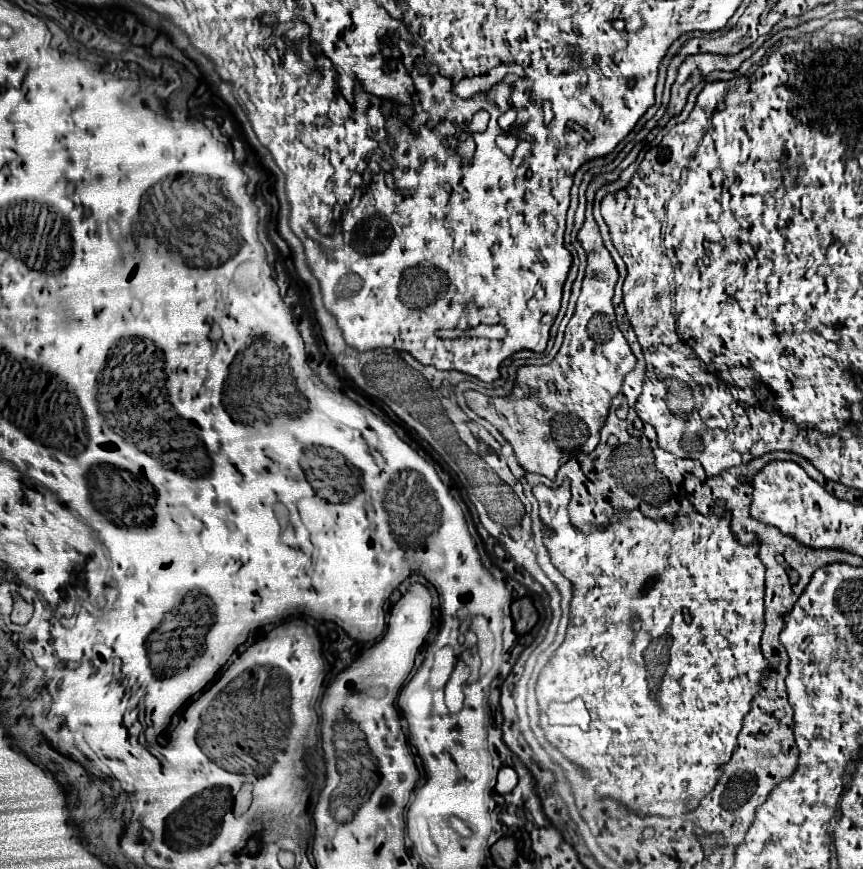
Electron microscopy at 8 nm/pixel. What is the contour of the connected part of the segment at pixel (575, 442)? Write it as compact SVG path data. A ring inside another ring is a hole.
M591 208L585 212L579 240L587 252L587 270L575 314L565 328L563 344L553 362L545 366L521 366L515 390L509 396L491 398L477 390L465 392L469 408L497 426L511 442L519 464L527 472L547 478L555 478L559 466L571 456L591 452L599 444L599 430L607 418L611 400L619 394L625 374L633 370L637 362L617 328L611 298L619 274L609 250L603 246Z

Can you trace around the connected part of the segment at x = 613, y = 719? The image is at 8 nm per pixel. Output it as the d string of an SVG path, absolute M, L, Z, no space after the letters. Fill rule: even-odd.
M563 480L563 484L559 488L547 488L547 486L539 484L539 486L533 488L533 494L539 500L541 520L547 524L549 530L553 530L553 538L545 540L547 550L551 554L551 562L555 564L555 568L565 578L569 578L573 582L573 594L575 594L573 602L571 602L571 622L569 622L565 642L553 654L549 664L543 668L543 672L539 676L539 682L537 682L537 698L539 698L539 706L541 706L541 726L545 728L547 740L551 744L555 744L571 762L581 766L591 778L597 780L597 794L599 796L615 798L621 804L625 804L625 806L629 806L629 808L633 808L637 812L659 814L659 816L683 814L685 810L697 806L697 802L707 792L713 790L713 786L715 786L715 782L719 778L717 770L733 754L733 748L737 744L737 734L741 730L743 716L751 708L753 694L757 692L763 668L767 666L761 644L759 644L761 634L763 634L765 568L761 566L761 562L757 558L757 544L753 544L753 546L751 544L749 546L739 544L733 538L731 530L729 530L729 520L727 518L701 516L687 502L681 502L683 508L681 508L681 514L679 514L675 524L661 522L661 520L649 520L641 512L631 512L631 514L619 512L615 516L615 520L605 530L595 530L595 532L591 532L591 536L583 536L569 522L569 514L567 514L567 504L571 500L571 482L569 480ZM663 636L671 638L669 662L667 662L667 670L665 670L665 676L663 676L661 684L653 686L647 680L647 666L645 666L645 660L643 660L643 652L647 650L647 646L653 640L663 638Z

